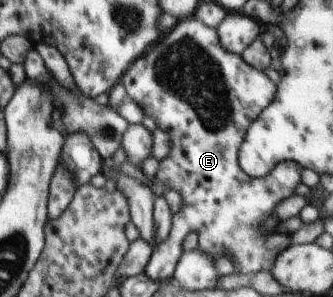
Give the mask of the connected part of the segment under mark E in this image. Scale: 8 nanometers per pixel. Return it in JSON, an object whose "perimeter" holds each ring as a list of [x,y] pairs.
{"perimeter":[[[194,16],[181,19],[177,22],[176,28],[170,32],[165,32],[161,39],[147,49],[145,54],[141,55],[137,62],[134,62],[129,68],[129,72],[120,78],[120,82],[125,87],[127,92],[126,97],[134,100],[142,109],[147,117],[151,117],[158,126],[159,129],[163,129],[169,132],[172,140],[172,150],[169,151],[169,156],[164,158],[159,165],[157,171],[157,181],[152,182],[152,191],[155,197],[163,197],[165,190],[175,190],[179,192],[182,198],[181,209],[177,213],[172,213],[172,232],[169,236],[157,247],[154,247],[151,258],[146,264],[144,272],[156,281],[164,281],[169,277],[174,276],[176,264],[178,263],[179,254],[182,250],[182,241],[190,233],[194,232],[198,236],[198,248],[207,255],[213,257],[226,256],[232,261],[237,273],[256,273],[259,271],[270,272],[274,265],[275,259],[280,252],[283,252],[289,245],[292,244],[292,234],[282,233],[276,231],[278,226],[281,224],[279,219],[276,219],[273,214],[274,207],[285,199],[295,195],[295,188],[301,184],[301,171],[302,166],[298,165],[295,161],[283,161],[277,166],[273,167],[269,174],[262,177],[250,177],[245,171],[242,170],[238,163],[238,150],[241,144],[243,144],[247,129],[253,124],[253,121],[263,112],[266,106],[271,104],[271,101],[275,98],[276,85],[267,77],[267,75],[255,67],[252,67],[249,63],[246,63],[241,55],[230,53],[226,51],[220,43],[218,32],[216,28],[207,26],[204,22],[199,22]]]}

